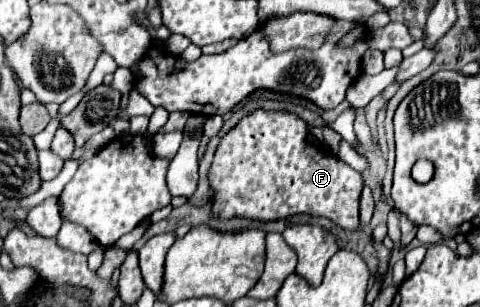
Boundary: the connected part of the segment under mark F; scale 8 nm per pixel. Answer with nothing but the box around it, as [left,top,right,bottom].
[209,108,363,230]

